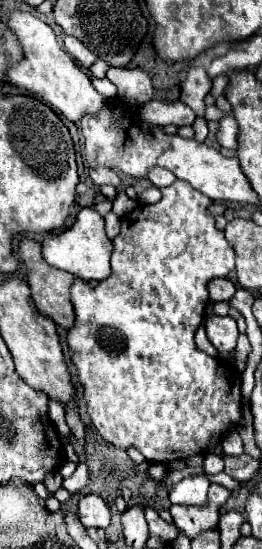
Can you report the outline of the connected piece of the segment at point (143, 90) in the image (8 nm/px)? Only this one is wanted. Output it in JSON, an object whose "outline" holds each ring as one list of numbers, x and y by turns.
{"outline":[[110,66,106,72,106,78,116,84,120,92,120,100,138,106,152,100,152,82,148,74,140,68,114,68]]}

